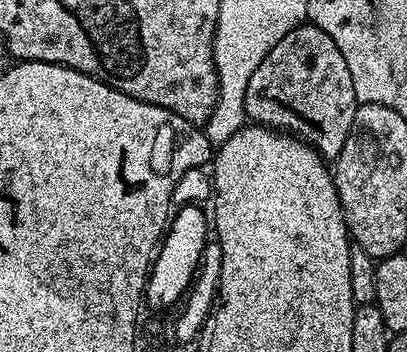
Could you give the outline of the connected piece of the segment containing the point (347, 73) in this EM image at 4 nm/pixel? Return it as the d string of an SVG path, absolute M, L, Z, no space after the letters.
M308 21L291 29L291 33L287 33L287 37L283 37L283 41L279 41L279 45L275 45L275 49L267 53L267 57L263 57L259 69L255 69L251 82L247 85L245 98L246 116L254 124L296 135L314 147L326 161L336 160L343 149L351 133L351 121L355 121L358 106L355 85L351 85L351 69L347 69L347 61L343 61L339 45L335 45L335 41L331 41L331 37L323 33L323 29L314 27Z

